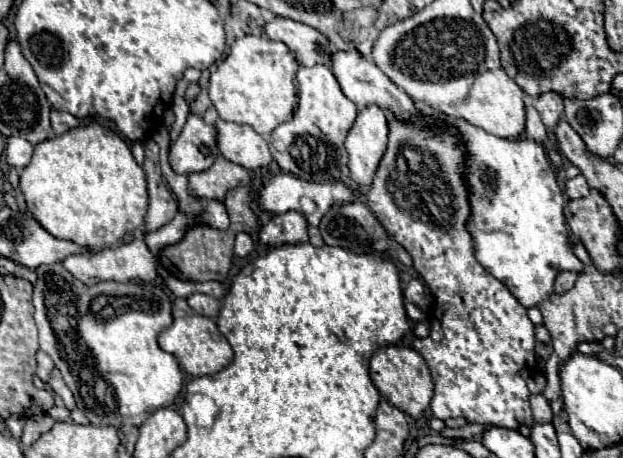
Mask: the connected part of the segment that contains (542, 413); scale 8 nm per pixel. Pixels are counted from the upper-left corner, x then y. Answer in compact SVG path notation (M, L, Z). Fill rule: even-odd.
M530 395L530 405L532 405L532 415L534 415L534 421L538 423L546 423L546 421L552 421L552 409L550 409L550 403L546 401L544 395Z

